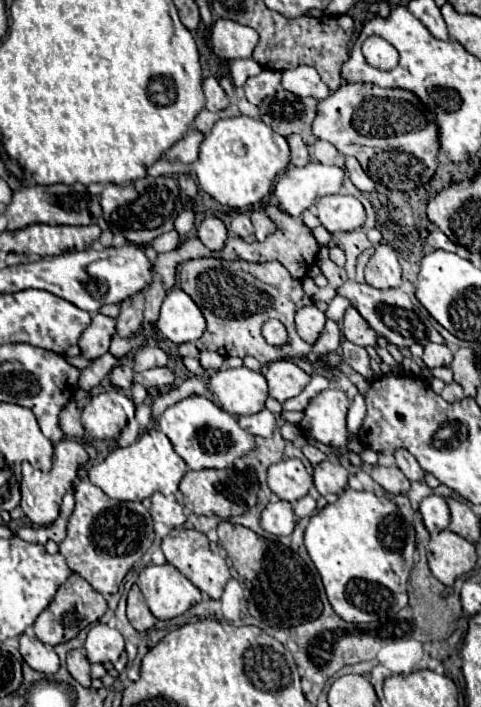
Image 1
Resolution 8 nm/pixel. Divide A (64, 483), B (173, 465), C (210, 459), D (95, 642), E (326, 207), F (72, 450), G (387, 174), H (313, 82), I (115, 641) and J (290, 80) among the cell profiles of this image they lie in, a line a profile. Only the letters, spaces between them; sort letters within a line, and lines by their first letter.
A F
B
C
D I
E
G
H J

